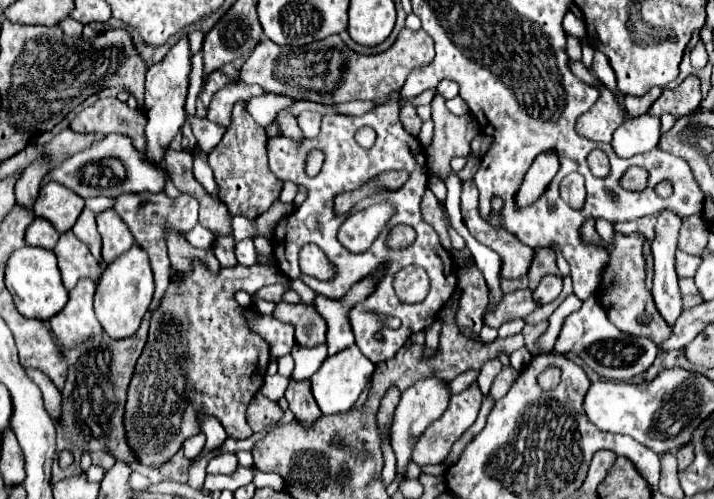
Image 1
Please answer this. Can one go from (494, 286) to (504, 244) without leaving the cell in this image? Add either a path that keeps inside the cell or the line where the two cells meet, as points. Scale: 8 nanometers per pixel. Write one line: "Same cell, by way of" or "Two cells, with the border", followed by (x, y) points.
Two cells, with the border (471, 236), (477, 242), (488, 246), (499, 254), (502, 260), (502, 279)

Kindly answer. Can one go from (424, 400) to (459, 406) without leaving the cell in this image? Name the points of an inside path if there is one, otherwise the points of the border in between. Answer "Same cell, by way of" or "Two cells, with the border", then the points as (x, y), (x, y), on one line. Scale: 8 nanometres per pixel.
Two cells, with the border (412, 460), (411, 452), (417, 438), (435, 420), (438, 420), (443, 415), (443, 412), (448, 408), (452, 395)

